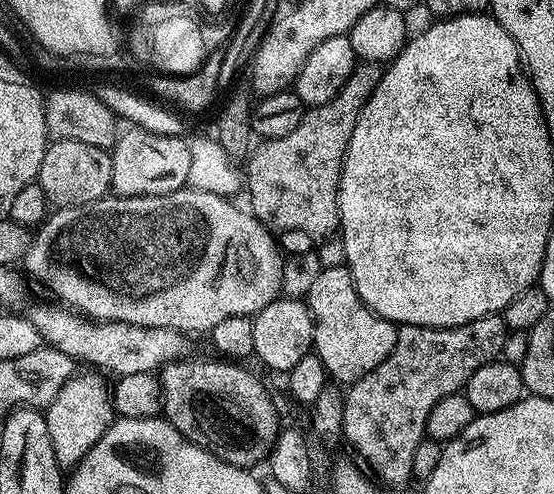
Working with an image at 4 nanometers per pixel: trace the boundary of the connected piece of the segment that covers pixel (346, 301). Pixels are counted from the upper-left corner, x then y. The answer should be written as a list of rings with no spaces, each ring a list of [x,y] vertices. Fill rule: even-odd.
[[[323,266],[316,281],[312,281],[312,289],[308,289],[304,302],[309,307],[314,322],[313,354],[320,357],[331,380],[342,385],[354,383],[360,377],[372,373],[372,369],[376,369],[376,365],[380,365],[380,361],[384,361],[384,357],[392,353],[398,327],[377,315],[363,301],[352,281],[349,267]]]

